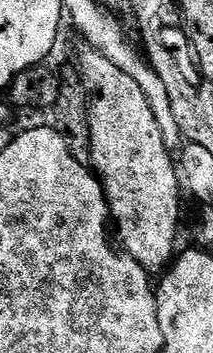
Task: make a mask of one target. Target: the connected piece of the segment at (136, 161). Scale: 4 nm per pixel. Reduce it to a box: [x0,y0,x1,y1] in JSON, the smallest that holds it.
[79,48,181,271]

